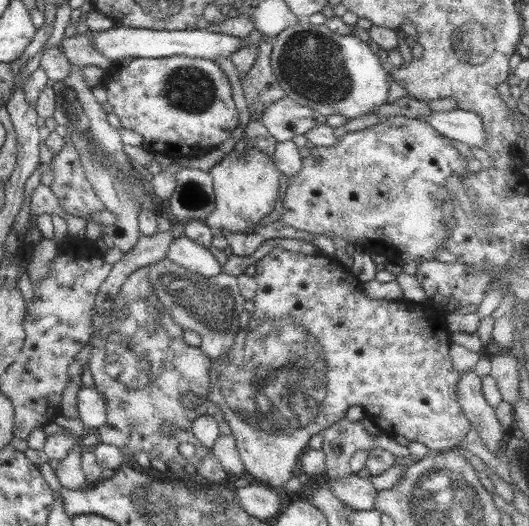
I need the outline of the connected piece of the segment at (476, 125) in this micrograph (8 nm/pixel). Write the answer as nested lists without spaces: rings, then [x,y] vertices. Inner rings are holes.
[[[459,108],[439,112],[433,110],[429,116],[421,120],[448,140],[459,142],[469,148],[482,148],[488,140],[488,133],[481,118],[472,111]]]

